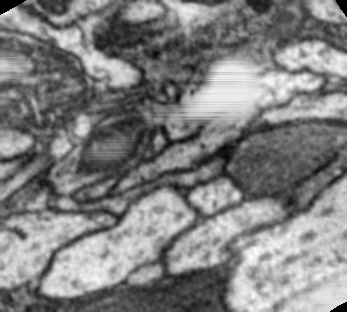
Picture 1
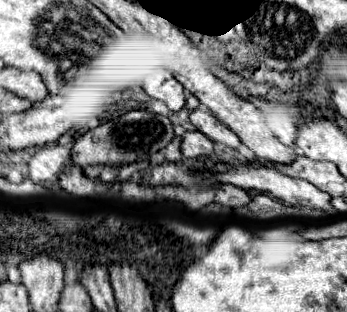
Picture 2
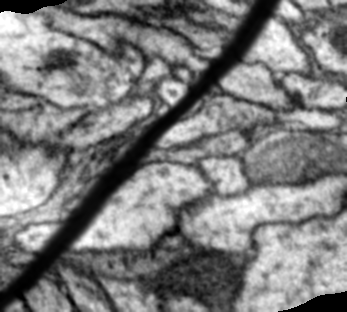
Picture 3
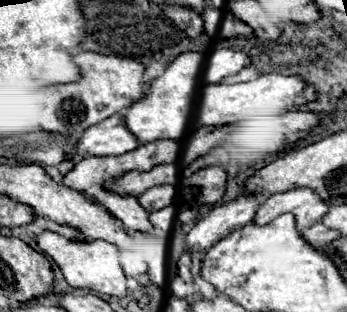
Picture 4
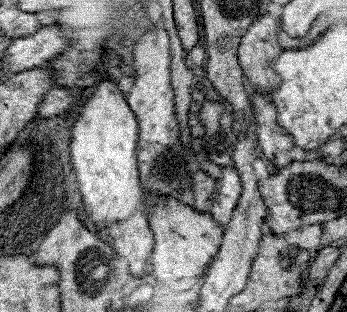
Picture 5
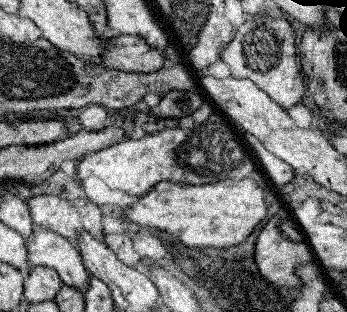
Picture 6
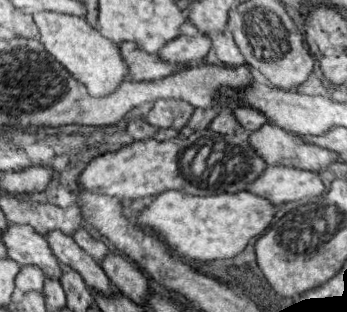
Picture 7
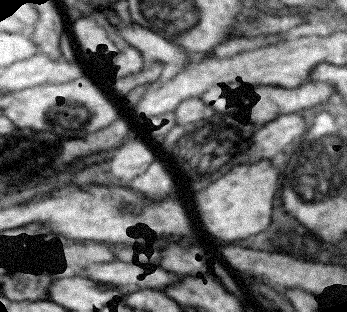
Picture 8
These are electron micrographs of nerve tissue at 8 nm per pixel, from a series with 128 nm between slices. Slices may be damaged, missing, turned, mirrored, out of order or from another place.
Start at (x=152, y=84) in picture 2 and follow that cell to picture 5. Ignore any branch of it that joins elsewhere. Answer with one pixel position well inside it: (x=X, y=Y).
(x=227, y=188)

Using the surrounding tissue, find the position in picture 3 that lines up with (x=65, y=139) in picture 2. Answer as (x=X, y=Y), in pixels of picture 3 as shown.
(x=82, y=159)

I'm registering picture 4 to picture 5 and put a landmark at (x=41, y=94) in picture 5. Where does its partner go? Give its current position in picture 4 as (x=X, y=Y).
(x=203, y=23)

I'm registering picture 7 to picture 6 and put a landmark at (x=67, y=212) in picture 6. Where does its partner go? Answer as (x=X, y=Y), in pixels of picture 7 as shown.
(x=54, y=225)

